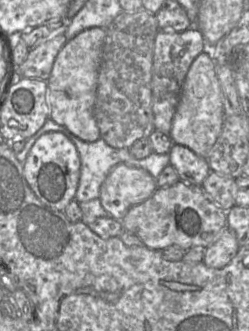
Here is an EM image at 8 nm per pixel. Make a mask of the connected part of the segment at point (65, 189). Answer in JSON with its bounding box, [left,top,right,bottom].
[23,132,80,211]

